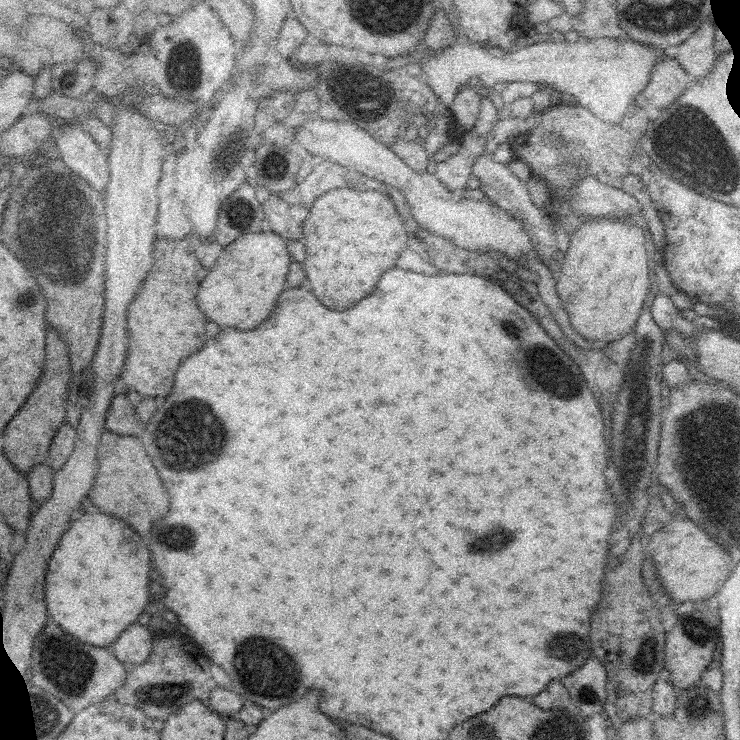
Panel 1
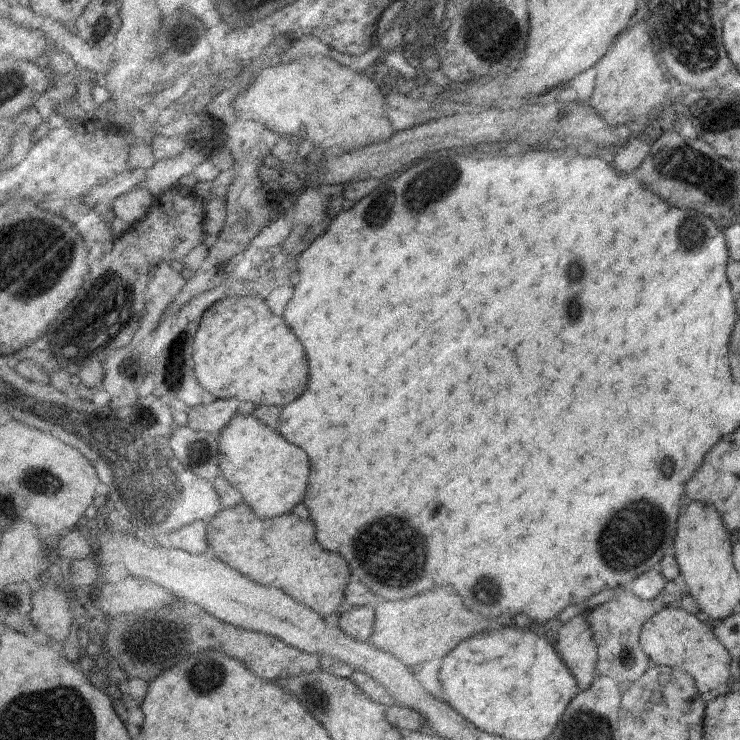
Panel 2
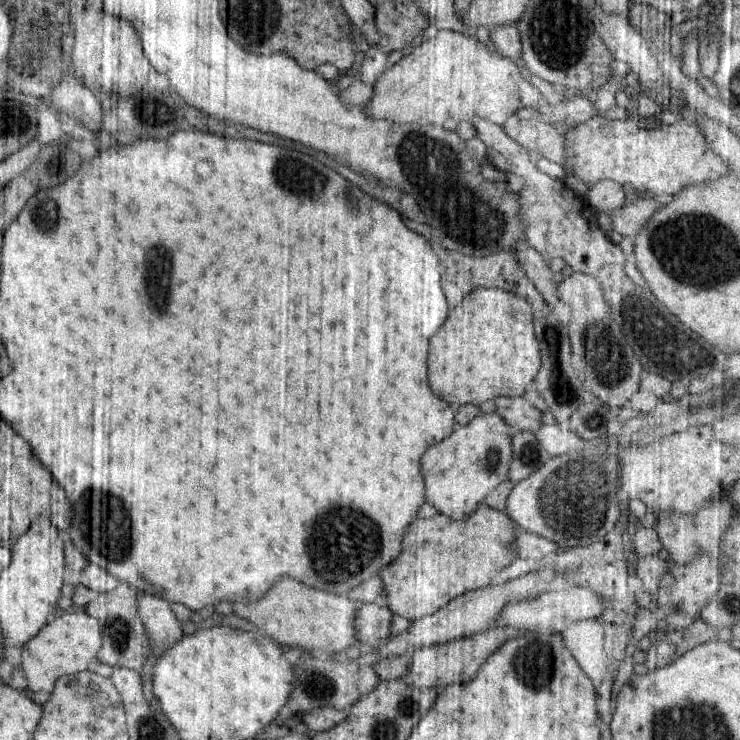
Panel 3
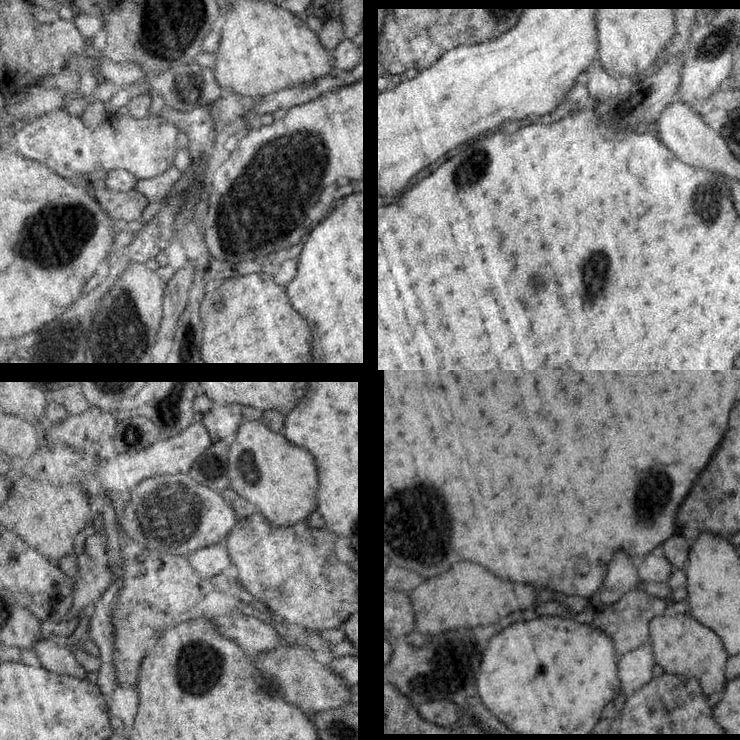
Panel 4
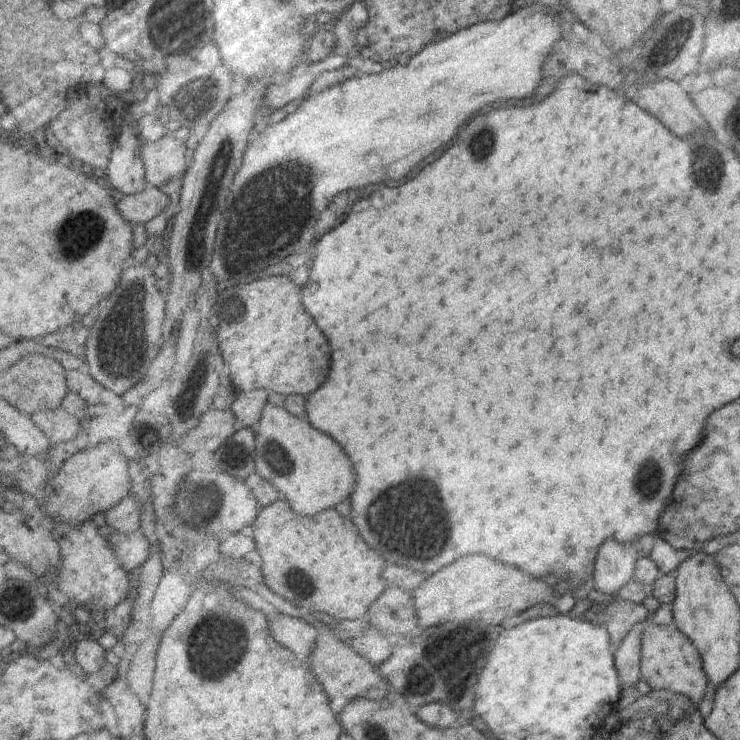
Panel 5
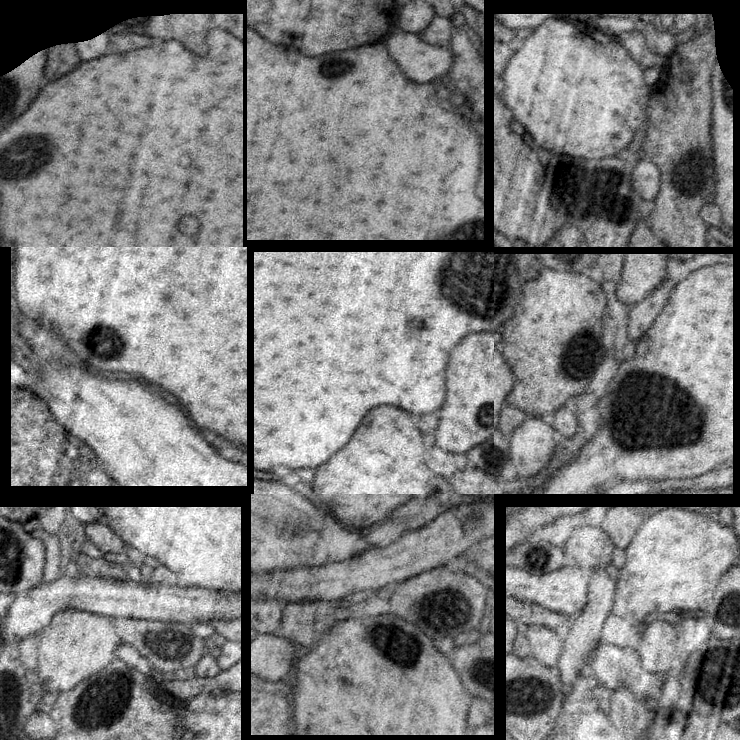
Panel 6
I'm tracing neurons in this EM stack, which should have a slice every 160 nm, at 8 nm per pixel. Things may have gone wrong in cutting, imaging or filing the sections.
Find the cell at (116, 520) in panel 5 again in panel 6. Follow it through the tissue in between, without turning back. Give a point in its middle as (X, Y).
(593, 547)

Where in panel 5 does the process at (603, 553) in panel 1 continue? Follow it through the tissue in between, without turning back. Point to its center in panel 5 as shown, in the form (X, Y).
(527, 339)

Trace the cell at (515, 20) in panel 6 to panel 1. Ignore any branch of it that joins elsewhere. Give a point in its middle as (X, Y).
(193, 739)

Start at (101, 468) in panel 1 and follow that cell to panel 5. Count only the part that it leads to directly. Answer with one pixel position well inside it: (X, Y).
(478, 590)

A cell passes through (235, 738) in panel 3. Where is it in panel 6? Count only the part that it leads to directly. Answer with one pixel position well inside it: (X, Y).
(576, 90)

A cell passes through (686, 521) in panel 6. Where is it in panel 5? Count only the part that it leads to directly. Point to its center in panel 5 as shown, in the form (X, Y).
(92, 576)

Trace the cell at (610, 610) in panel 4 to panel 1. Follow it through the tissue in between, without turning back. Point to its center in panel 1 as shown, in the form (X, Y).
(169, 680)

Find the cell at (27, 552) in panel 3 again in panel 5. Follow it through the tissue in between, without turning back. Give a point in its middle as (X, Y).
(704, 610)

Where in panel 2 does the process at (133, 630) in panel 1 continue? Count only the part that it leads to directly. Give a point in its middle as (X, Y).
(576, 643)

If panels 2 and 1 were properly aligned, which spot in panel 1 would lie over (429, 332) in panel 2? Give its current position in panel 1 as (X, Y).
(422, 418)

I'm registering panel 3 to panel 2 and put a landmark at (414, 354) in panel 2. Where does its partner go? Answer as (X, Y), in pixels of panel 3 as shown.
(325, 354)

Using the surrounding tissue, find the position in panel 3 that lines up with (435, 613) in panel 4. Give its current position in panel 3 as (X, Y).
(317, 620)

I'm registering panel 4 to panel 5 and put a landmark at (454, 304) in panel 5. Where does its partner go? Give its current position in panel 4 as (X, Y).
(462, 312)

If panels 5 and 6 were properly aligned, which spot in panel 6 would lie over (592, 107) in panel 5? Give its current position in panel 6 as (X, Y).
(53, 256)

